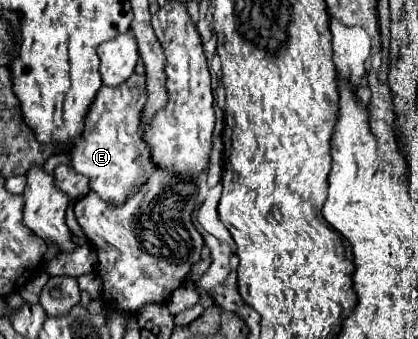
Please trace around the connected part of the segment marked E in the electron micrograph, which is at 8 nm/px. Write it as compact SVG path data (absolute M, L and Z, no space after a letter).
M145 75L129 77L119 89L101 87L85 119L85 131L71 151L73 169L89 179L89 189L113 207L123 205L155 173L151 151L141 139L141 113L147 101Z

